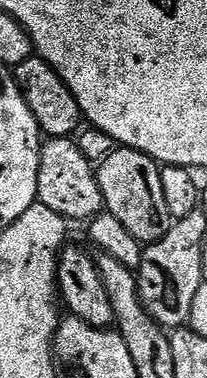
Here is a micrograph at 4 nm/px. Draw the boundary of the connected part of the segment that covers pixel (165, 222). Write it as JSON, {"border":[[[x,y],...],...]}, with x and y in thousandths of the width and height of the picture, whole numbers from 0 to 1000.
{"border":[[[560,389],[551,399],[473,434],[464,463],[488,489],[502,550],[652,635],[696,648],[749,643],[807,622],[836,582],[783,508],[783,444],[749,421],[638,389]]]}

